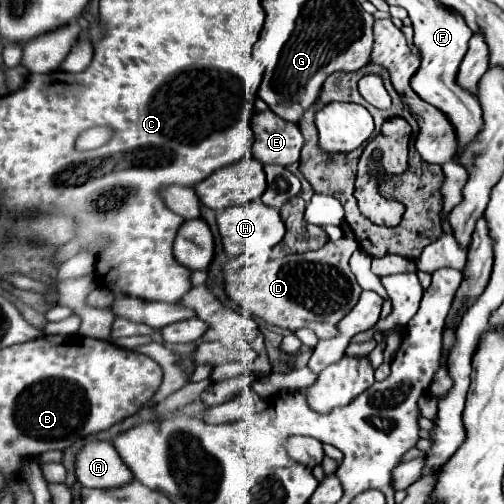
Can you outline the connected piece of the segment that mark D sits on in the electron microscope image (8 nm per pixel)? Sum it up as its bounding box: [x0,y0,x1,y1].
[226,236,360,339]

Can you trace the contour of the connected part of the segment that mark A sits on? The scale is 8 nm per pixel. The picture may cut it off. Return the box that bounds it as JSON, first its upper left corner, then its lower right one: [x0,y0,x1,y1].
[76,441,134,489]

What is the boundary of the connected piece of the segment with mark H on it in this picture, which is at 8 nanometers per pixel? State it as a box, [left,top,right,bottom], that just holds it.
[216,199,284,257]

